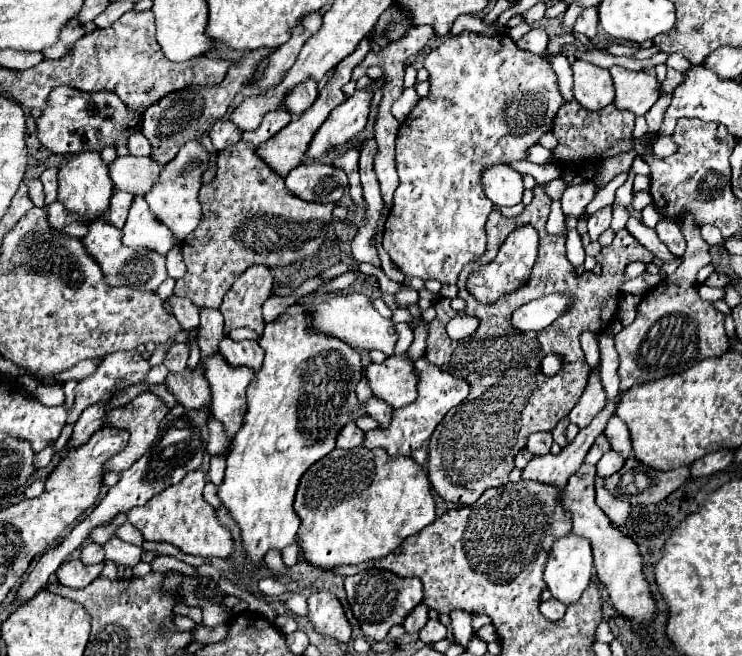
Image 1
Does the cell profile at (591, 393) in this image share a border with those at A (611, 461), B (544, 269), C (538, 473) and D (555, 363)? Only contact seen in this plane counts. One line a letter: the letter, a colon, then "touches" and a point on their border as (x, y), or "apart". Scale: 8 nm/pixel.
A: apart
B: touches (581, 394)
C: touches (595, 414)
D: apart

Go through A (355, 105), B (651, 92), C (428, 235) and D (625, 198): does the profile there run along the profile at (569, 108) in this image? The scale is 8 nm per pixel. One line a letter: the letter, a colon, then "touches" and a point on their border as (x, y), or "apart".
A: apart
B: touches (625, 109)
C: touches (556, 116)
D: apart

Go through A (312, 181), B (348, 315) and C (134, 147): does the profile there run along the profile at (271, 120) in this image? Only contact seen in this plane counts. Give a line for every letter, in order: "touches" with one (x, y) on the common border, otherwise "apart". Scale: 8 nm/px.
A: apart
B: apart
C: apart

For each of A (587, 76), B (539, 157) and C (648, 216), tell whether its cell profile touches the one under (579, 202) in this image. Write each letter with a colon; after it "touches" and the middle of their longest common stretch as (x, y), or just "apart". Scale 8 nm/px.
A: apart
B: apart
C: apart

